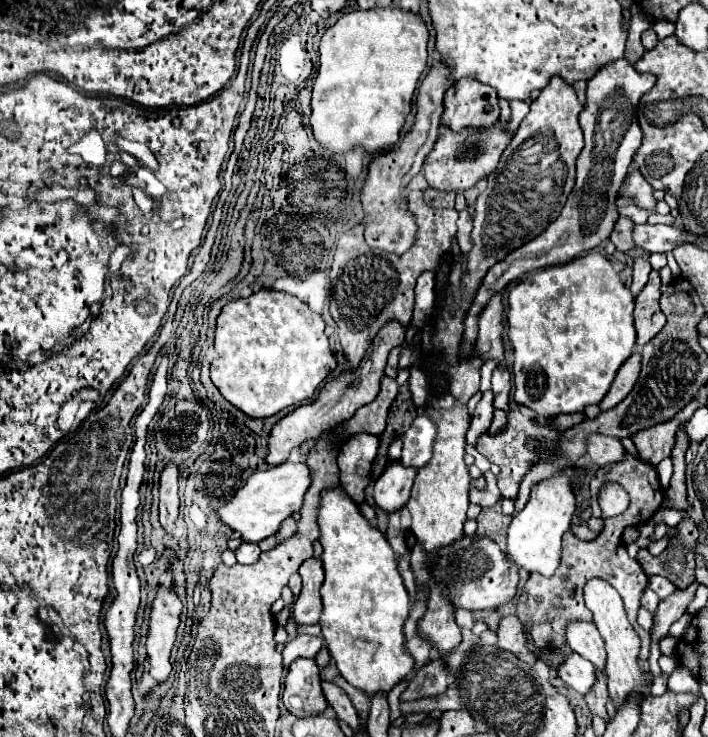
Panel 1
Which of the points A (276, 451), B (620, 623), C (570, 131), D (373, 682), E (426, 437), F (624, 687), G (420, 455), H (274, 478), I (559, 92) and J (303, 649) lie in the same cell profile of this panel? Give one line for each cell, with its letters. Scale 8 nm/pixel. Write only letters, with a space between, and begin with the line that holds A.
A
B F
C I
D
E G
H
J

